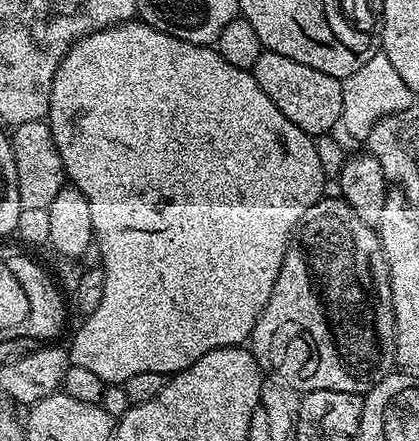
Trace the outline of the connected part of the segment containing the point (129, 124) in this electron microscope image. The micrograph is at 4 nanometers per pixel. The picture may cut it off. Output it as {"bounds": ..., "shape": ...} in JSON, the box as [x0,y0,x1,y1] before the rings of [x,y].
{"bounds":[47,20,327,384],"shape":[[[130,20],[119,26],[108,26],[105,30],[97,30],[94,34],[89,34],[86,38],[80,38],[78,42],[73,43],[55,72],[55,80],[51,84],[47,121],[51,128],[51,136],[55,136],[55,148],[59,148],[59,156],[63,160],[66,179],[75,188],[79,188],[79,192],[83,192],[83,196],[87,196],[87,204],[91,207],[93,237],[99,244],[102,253],[101,269],[105,272],[103,300],[99,300],[99,308],[95,308],[95,312],[84,315],[82,322],[85,323],[74,332],[73,343],[68,343],[70,363],[79,368],[89,369],[94,376],[99,376],[99,380],[103,380],[107,384],[124,384],[138,372],[159,372],[166,376],[172,376],[181,370],[186,370],[191,364],[195,364],[195,360],[199,360],[199,356],[207,356],[207,352],[211,352],[215,348],[245,346],[252,339],[253,329],[263,308],[267,308],[267,300],[271,300],[271,292],[275,288],[275,280],[279,280],[279,268],[283,268],[283,256],[287,256],[287,244],[291,240],[293,230],[299,224],[299,220],[303,220],[303,212],[307,212],[307,208],[311,208],[311,204],[315,204],[326,193],[327,179],[323,172],[323,164],[319,164],[319,152],[314,135],[303,132],[303,128],[291,124],[291,120],[287,120],[287,116],[283,116],[283,112],[279,112],[279,108],[275,108],[275,104],[271,104],[267,92],[263,92],[263,88],[259,88],[252,73],[243,68],[235,68],[235,64],[227,64],[227,60],[223,60],[223,56],[219,56],[213,46],[196,46],[187,40],[179,40],[167,32],[159,32],[159,28],[151,28],[140,20]]]}

